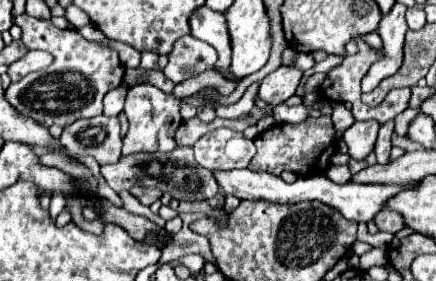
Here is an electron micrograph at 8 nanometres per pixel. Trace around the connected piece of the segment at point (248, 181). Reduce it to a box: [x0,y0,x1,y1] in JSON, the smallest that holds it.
[214,169,420,221]

